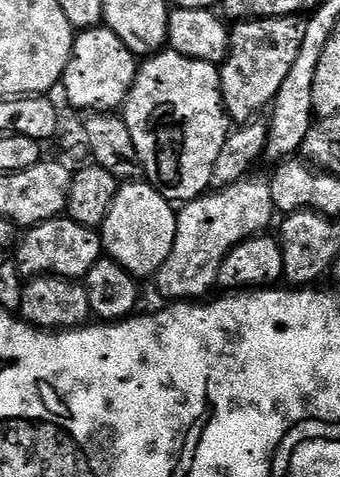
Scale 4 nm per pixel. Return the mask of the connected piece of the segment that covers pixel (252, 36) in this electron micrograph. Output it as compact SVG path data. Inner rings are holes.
M301 16L242 20L232 25L229 53L220 69L221 97L234 125L256 121L260 117L257 115L272 105L275 94L279 94L279 86L283 86L291 66L295 66L295 58L299 58L304 33L305 20Z

